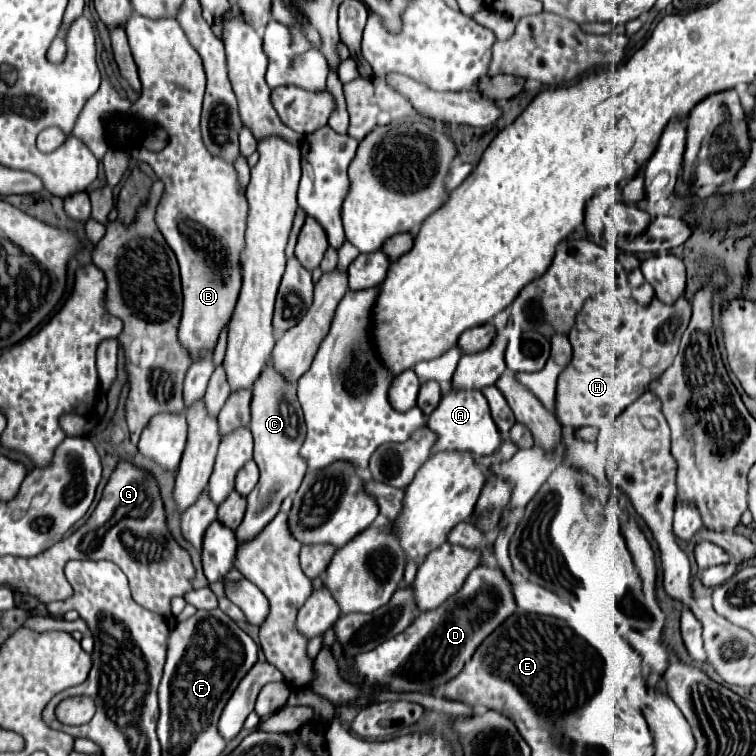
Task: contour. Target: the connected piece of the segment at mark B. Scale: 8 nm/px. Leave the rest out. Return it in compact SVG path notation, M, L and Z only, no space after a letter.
M132 15L126 23L126 35L138 65L142 95L122 117L148 121L170 135L170 143L160 152L148 151L142 144L130 150L135 150L135 159L146 161L164 183L164 195L156 207L156 225L180 263L184 311L178 337L196 359L200 349L216 345L238 301L242 285L240 251L244 247L248 201L238 193L236 169L226 161L214 161L202 143L200 113L206 77L200 55L188 43L178 21L152 21Z

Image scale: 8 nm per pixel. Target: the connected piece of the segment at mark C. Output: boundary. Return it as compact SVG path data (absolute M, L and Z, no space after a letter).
M272 361L266 363L264 373L260 373L256 385L252 385L250 413L250 429L254 435L254 461L260 469L260 481L248 495L246 515L236 531L238 541L248 541L256 537L256 533L260 533L264 525L268 525L276 517L282 501L300 487L302 477L308 469L308 465L304 465L304 459L300 457L300 445L304 443L306 429L296 397L296 385L288 385L284 377L276 377L276 373L272 373Z

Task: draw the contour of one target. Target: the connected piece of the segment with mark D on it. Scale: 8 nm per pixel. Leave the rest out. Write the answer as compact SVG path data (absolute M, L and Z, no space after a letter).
M478 565L470 577L464 581L462 589L458 593L454 593L448 601L444 601L444 605L440 605L438 609L432 609L428 613L420 613L414 623L400 633L398 637L392 637L384 643L380 643L376 649L368 651L368 653L360 653L356 657L354 663L354 671L358 671L360 675L364 675L370 683L376 685L384 685L390 691L420 691L420 693L430 693L434 687L446 683L448 679L456 677L466 659L472 657L472 653L476 651L476 647L506 619L514 613L516 609L516 601L512 601L512 583L506 579L506 575L500 571L500 567L494 565Z

